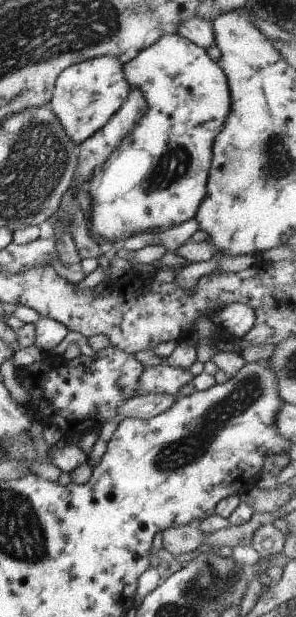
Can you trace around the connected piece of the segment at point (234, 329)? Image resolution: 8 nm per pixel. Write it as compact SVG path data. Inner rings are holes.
M230 303L212 316L212 320L222 324L232 336L246 340L249 330L255 325L255 313L244 303Z

